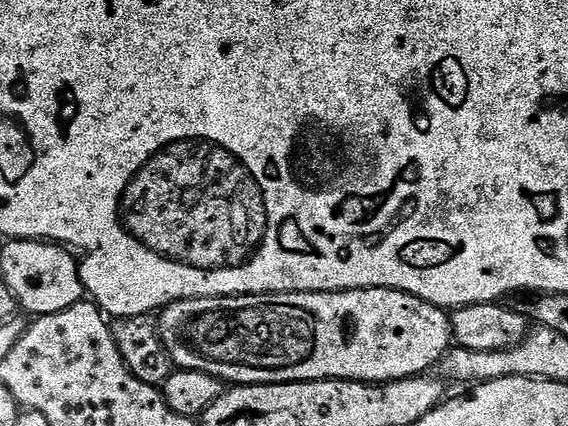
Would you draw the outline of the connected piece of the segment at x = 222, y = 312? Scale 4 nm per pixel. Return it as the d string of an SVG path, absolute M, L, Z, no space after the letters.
M366 288L365 290L335 290L334 292L298 292L297 294L231 294L225 298L183 298L177 302L170 302L163 307L158 314L158 329L160 337L164 339L164 345L168 348L168 355L172 357L173 363L182 370L197 370L198 372L206 372L212 374L215 378L219 378L228 384L239 384L242 386L253 386L254 384L270 384L271 382L317 382L318 380L326 380L334 378L342 382L371 382L379 384L382 382L397 382L403 378L414 378L424 376L429 373L428 370L432 365L439 363L444 355L448 353L453 345L452 336L452 319L441 307L430 304L426 300L422 300L413 294L407 294L401 290L391 290L390 288Z

